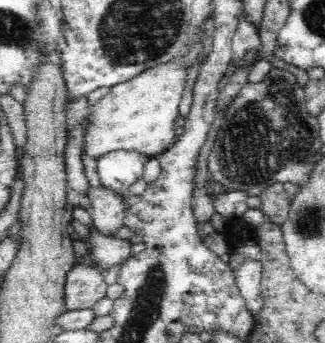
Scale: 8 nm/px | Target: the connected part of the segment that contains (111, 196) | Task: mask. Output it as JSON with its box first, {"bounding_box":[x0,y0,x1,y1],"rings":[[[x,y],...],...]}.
{"bounding_box":[86,183,125,237],"rings":[[[102,183],[98,187],[86,190],[92,223],[100,233],[114,237],[113,234],[123,227],[125,217],[125,210],[122,207],[123,197],[112,191],[112,188],[104,187]]]}

